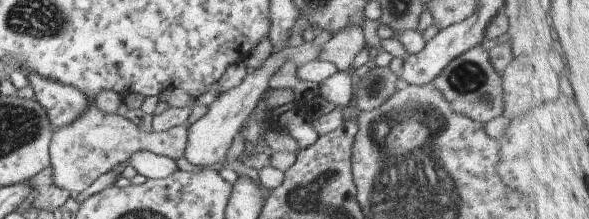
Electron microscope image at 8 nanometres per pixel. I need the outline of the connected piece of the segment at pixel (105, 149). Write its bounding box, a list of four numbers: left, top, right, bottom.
[48,95,186,193]

